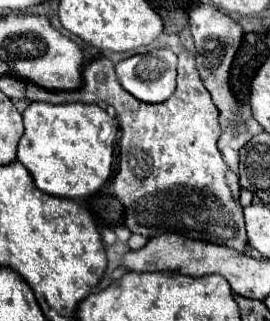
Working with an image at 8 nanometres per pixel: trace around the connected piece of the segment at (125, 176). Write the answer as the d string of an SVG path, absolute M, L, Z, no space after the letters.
M180 51L178 53L178 85L174 95L164 103L144 103L132 97L116 79L114 63L106 57L94 59L84 67L84 85L78 91L46 91L34 83L26 85L26 99L44 101L44 103L96 103L114 107L120 121L120 173L114 179L114 191L124 203L126 209L126 227L132 233L178 233L190 239L202 239L226 247L234 247L244 253L246 247L246 229L244 229L244 213L240 205L240 185L230 183L230 169L224 163L216 141L220 137L218 125L218 109L212 103L210 93L202 85L198 75L194 53Z

